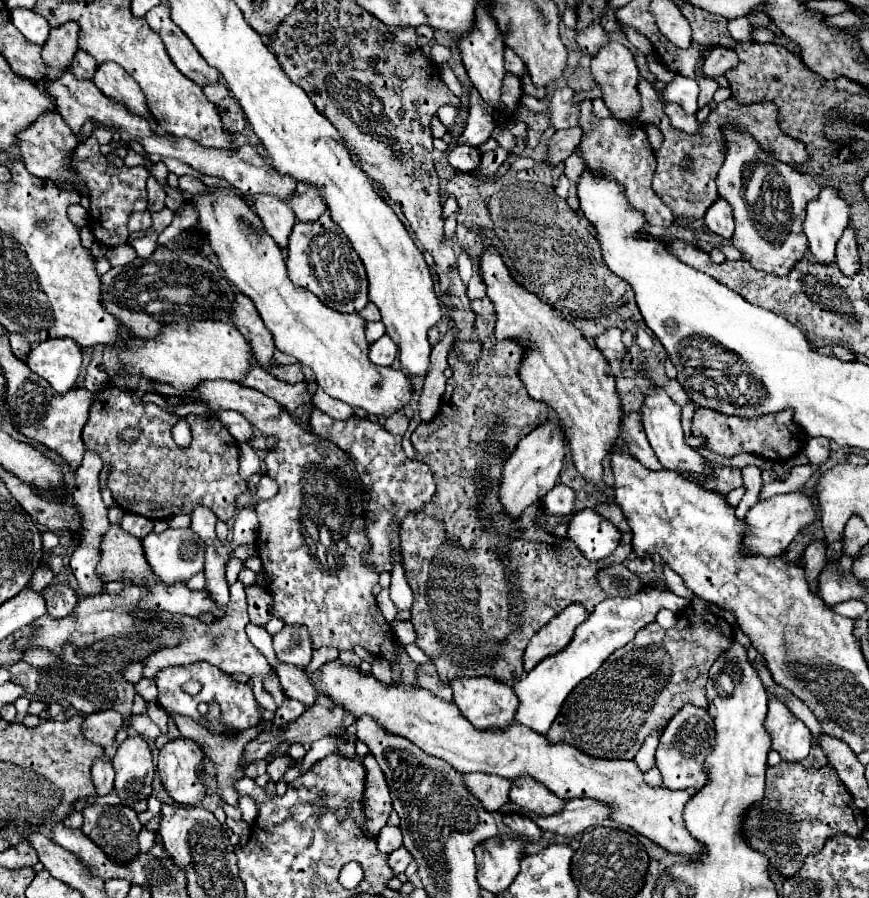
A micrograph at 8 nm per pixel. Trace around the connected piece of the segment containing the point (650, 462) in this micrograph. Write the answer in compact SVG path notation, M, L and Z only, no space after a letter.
M628 412L628 414L622 414L622 420L620 420L620 442L628 448L628 452L644 466L644 468L650 468L650 470L661 470L663 467L660 464L654 450L650 448L648 440L646 440L646 434L644 434L644 428L642 428L642 416L640 412Z

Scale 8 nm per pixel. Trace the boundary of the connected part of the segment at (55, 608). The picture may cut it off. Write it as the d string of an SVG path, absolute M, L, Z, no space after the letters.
M50 584L42 592L47 613L53 618L62 618L72 613L78 599L78 592L70 584Z

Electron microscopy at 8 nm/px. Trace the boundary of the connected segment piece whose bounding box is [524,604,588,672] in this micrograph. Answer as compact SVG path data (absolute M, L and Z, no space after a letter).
M570 604L566 610L562 610L556 620L552 620L548 626L544 626L526 646L524 652L524 670L530 672L544 656L550 656L552 652L560 652L568 640L572 640L572 632L578 624L582 624L588 618L588 610L582 604Z

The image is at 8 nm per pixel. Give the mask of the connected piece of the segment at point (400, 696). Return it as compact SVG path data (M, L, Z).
M330 660L316 672L306 672L306 676L318 692L336 702L336 706L344 708L346 714L354 714L356 718L364 714L372 716L380 728L386 728L384 732L408 738L426 754L438 756L452 764L458 772L486 772L504 776L508 780L518 780L528 774L562 800L594 798L610 804L612 820L622 826L630 826L640 836L650 838L668 852L694 858L702 848L702 844L684 828L682 820L684 806L696 790L652 788L644 782L642 772L632 760L592 758L568 744L550 744L542 734L536 734L520 724L512 724L512 728L504 728L504 732L496 732L494 728L478 730L452 702L434 696L430 690L406 684L384 684L372 674L364 674L360 668L340 660Z

